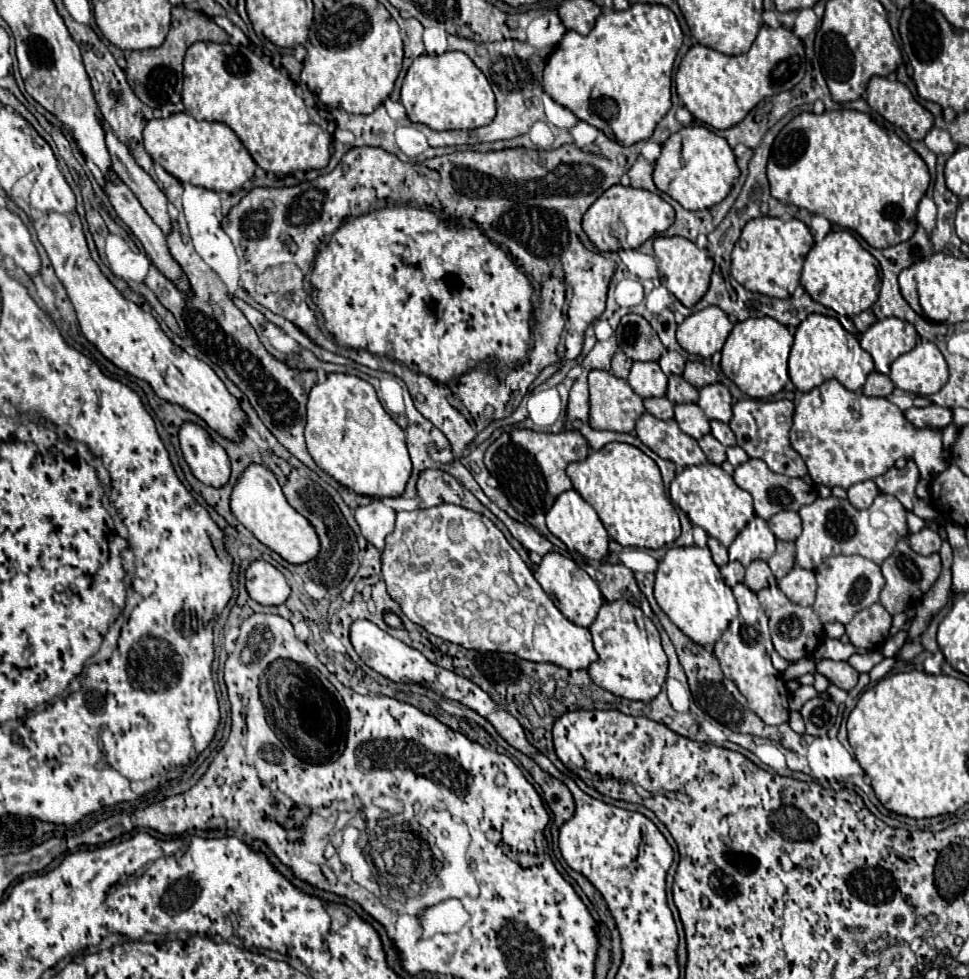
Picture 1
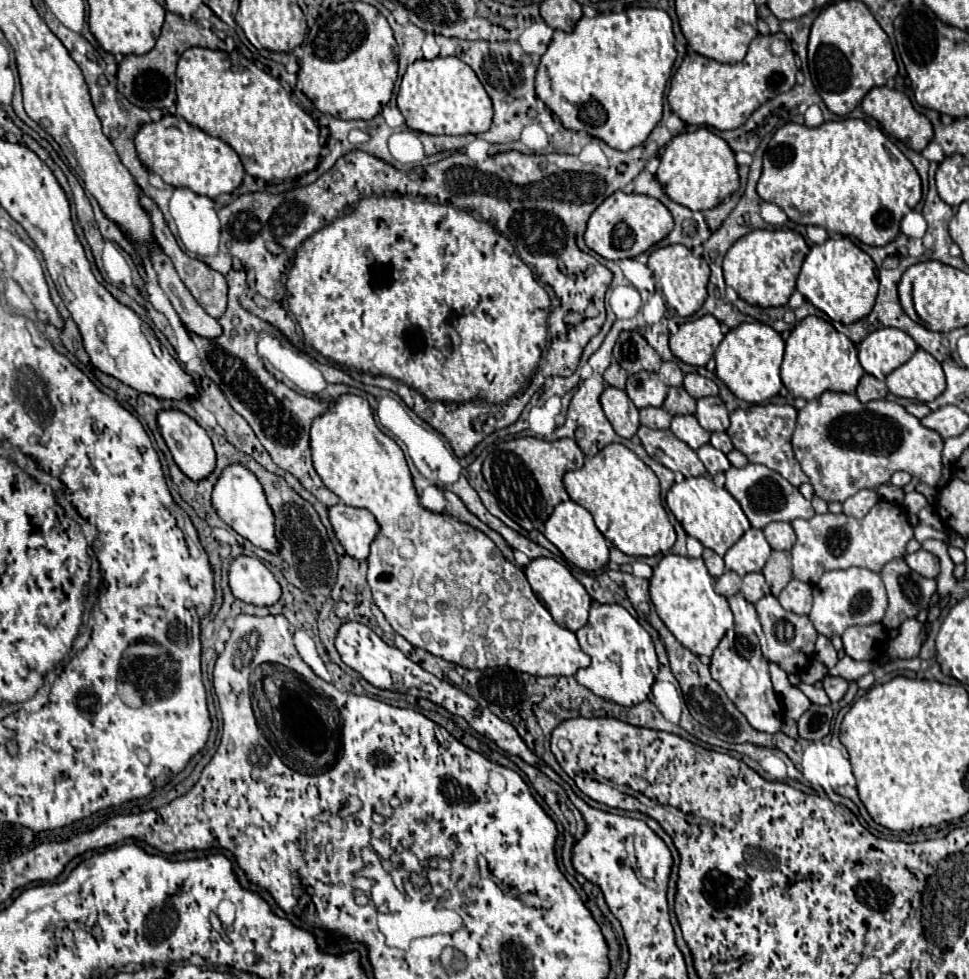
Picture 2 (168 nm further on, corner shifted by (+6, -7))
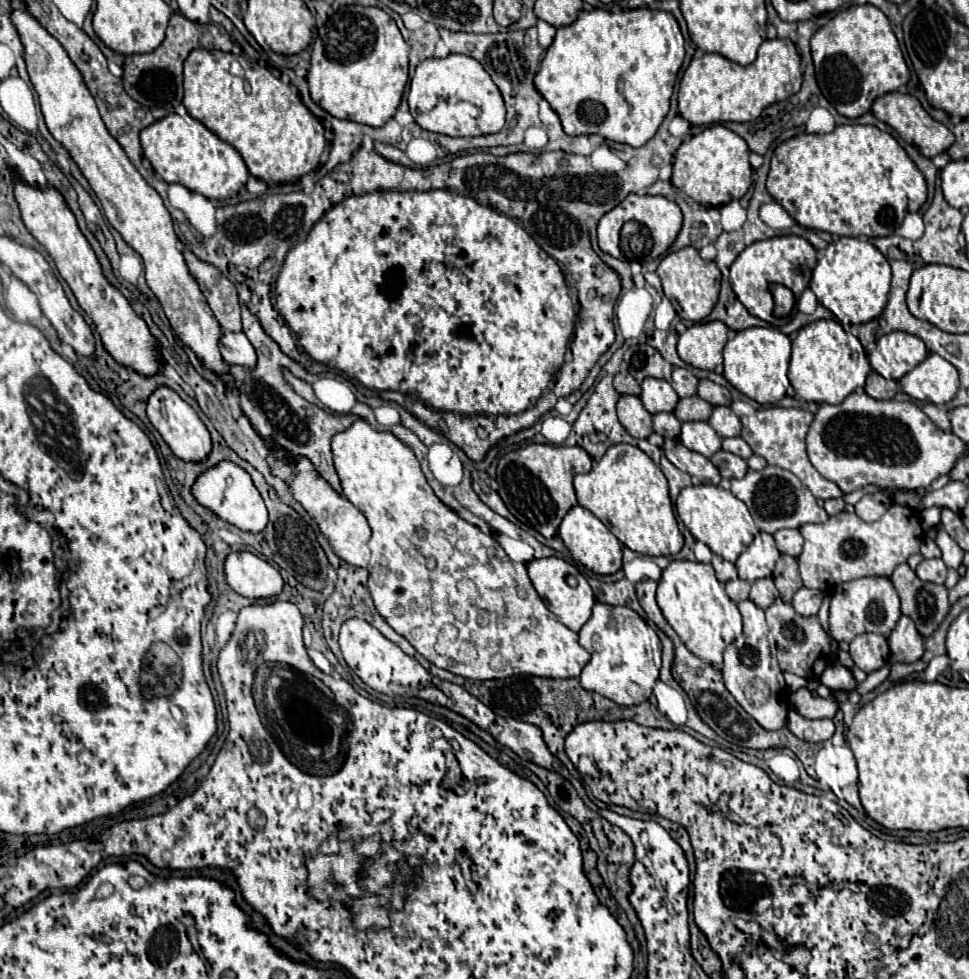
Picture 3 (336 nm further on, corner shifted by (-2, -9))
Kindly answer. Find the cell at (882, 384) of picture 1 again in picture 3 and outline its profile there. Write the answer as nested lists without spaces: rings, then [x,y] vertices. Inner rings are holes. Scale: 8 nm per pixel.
[[[871,372],[867,376],[867,382],[865,382],[865,392],[875,400],[887,400],[887,398],[895,396],[897,384],[893,380],[885,380],[877,372]]]

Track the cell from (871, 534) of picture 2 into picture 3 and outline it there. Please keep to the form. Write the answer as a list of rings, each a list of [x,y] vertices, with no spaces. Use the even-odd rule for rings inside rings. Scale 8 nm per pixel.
[[[891,504],[877,522],[863,522],[857,514],[841,512],[823,524],[805,524],[799,530],[805,538],[803,552],[797,558],[801,580],[807,588],[821,592],[861,576],[891,576],[895,566],[919,552],[923,540],[919,512],[901,504]]]

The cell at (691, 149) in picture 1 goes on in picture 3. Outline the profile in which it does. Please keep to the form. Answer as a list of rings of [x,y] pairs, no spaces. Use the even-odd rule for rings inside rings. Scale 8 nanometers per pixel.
[[[713,124],[677,148],[671,184],[681,188],[695,202],[717,208],[731,200],[739,200],[751,186],[751,174],[753,170],[749,164],[749,148],[745,140],[729,128]]]

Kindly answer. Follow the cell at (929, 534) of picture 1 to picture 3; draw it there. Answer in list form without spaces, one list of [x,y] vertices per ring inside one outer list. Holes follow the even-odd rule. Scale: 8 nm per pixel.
[[[931,558],[931,560],[923,560],[917,566],[917,576],[923,582],[935,582],[935,584],[943,584],[947,578],[947,566],[941,558]]]

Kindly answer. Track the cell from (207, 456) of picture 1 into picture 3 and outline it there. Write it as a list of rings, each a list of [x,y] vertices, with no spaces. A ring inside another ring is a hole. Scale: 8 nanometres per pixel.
[[[165,386],[157,388],[149,398],[147,416],[177,458],[181,458],[185,462],[205,462],[209,458],[211,448],[213,448],[209,430],[205,428],[205,424],[201,422],[197,412],[185,400],[179,398],[179,394],[175,394],[173,390],[169,390]]]

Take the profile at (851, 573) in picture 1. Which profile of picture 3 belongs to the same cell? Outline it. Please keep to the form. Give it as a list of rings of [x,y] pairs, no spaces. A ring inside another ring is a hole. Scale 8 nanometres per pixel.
[[[875,576],[857,578],[843,582],[833,590],[829,606],[829,632],[831,638],[835,638],[837,642],[851,642],[855,636],[865,632],[889,636],[899,618],[901,618],[899,596],[889,578],[875,578]]]

